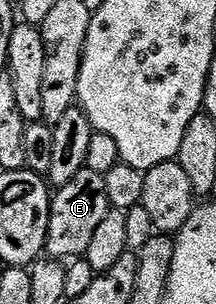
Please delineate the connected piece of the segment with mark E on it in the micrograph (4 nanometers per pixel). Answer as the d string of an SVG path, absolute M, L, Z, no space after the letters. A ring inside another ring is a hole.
M82 168L72 182L57 189L50 201L50 217L46 231L45 255L51 260L69 262L75 258L85 257L88 246L100 222L112 211L106 193L106 177L103 173Z

